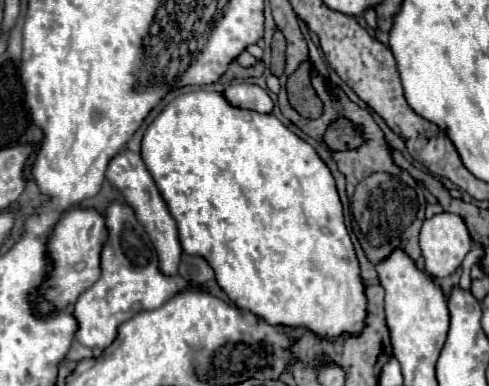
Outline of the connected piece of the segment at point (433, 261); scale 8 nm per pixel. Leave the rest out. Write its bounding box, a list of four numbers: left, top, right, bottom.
[419,214,471,278]

